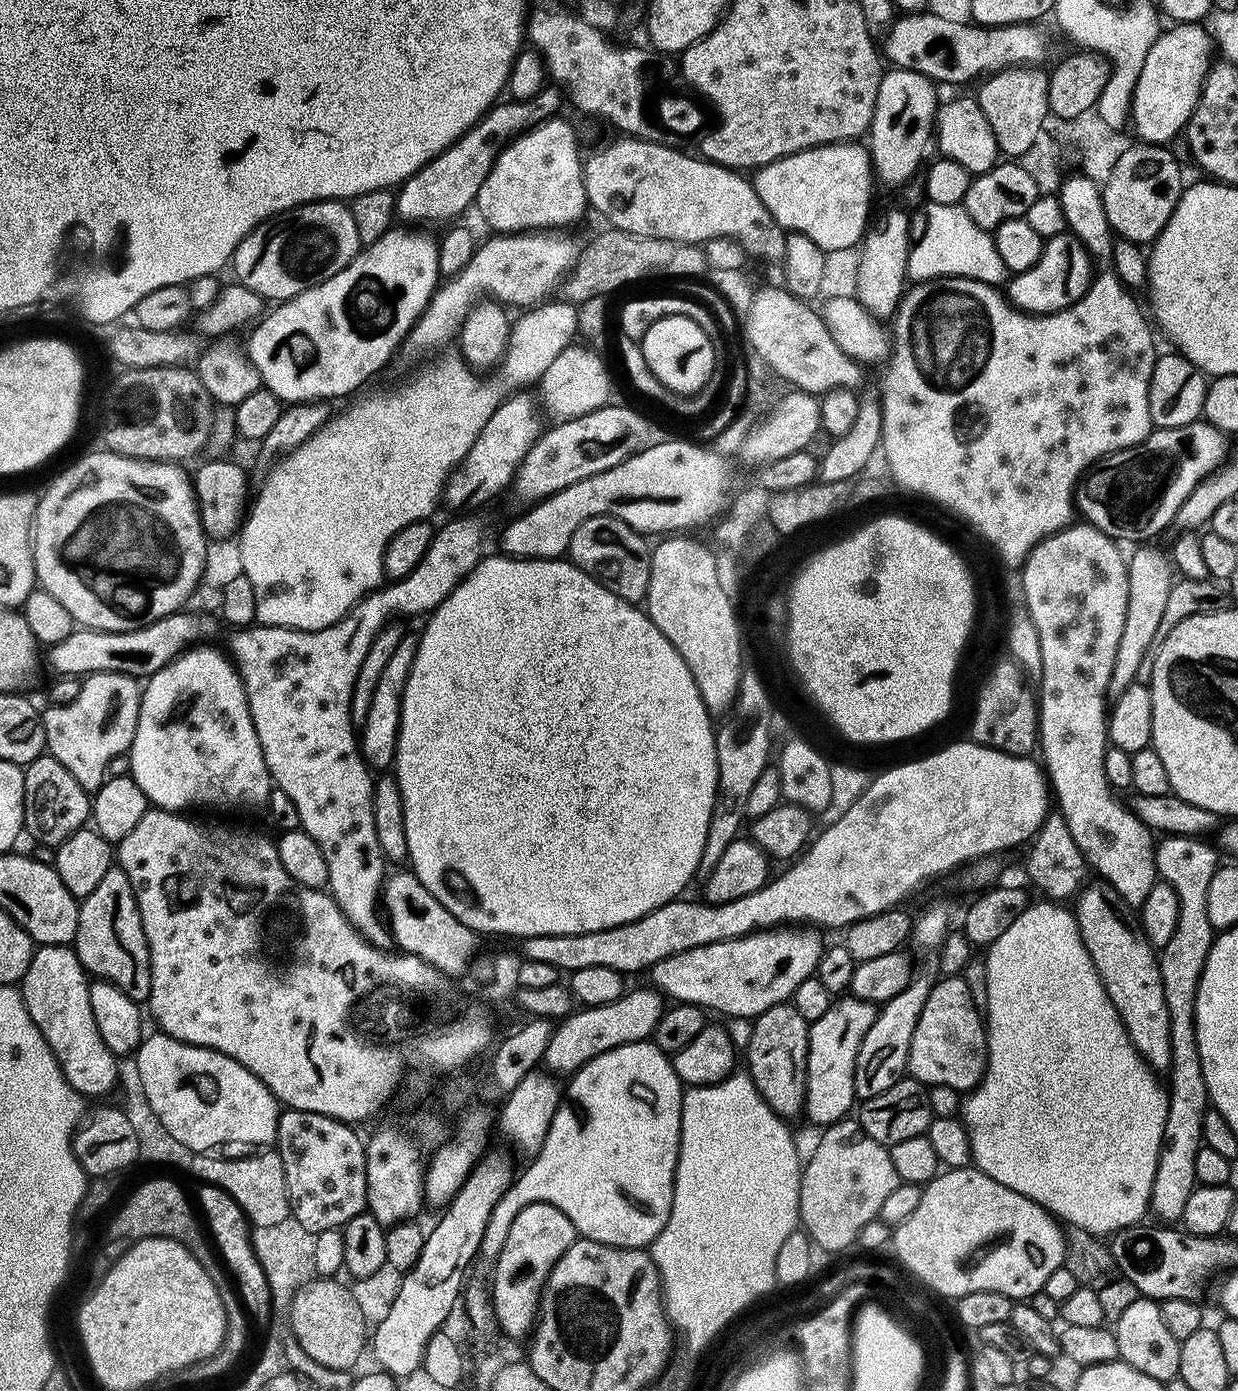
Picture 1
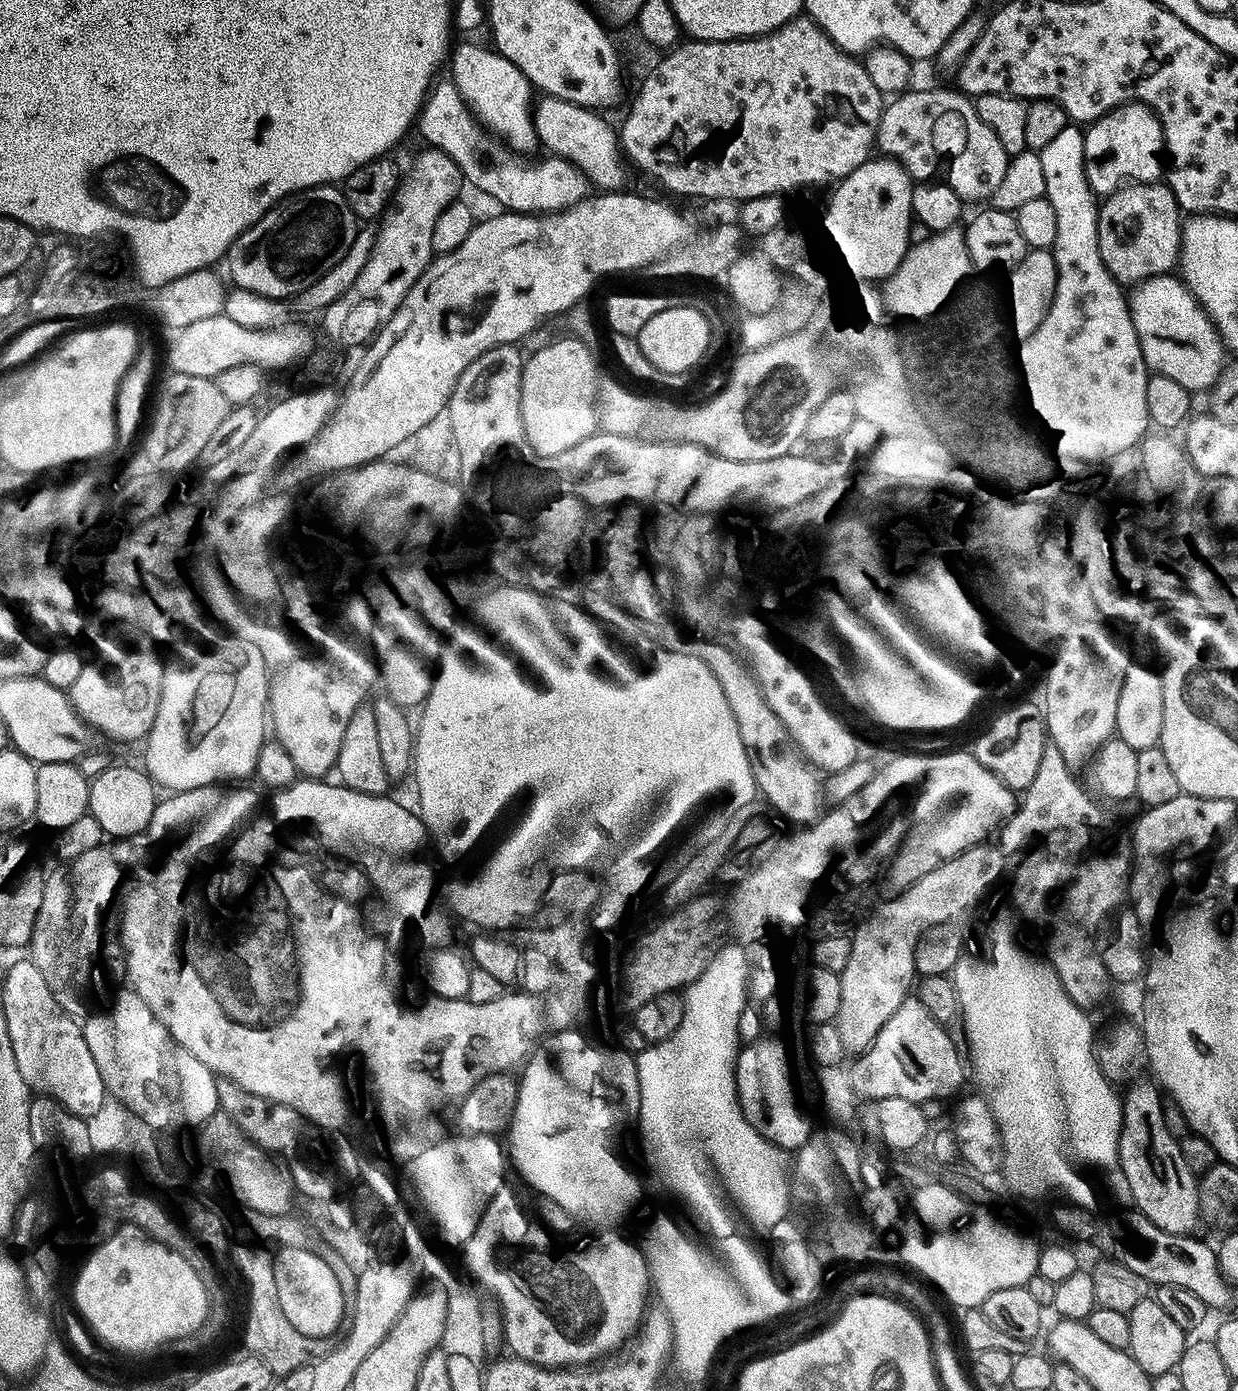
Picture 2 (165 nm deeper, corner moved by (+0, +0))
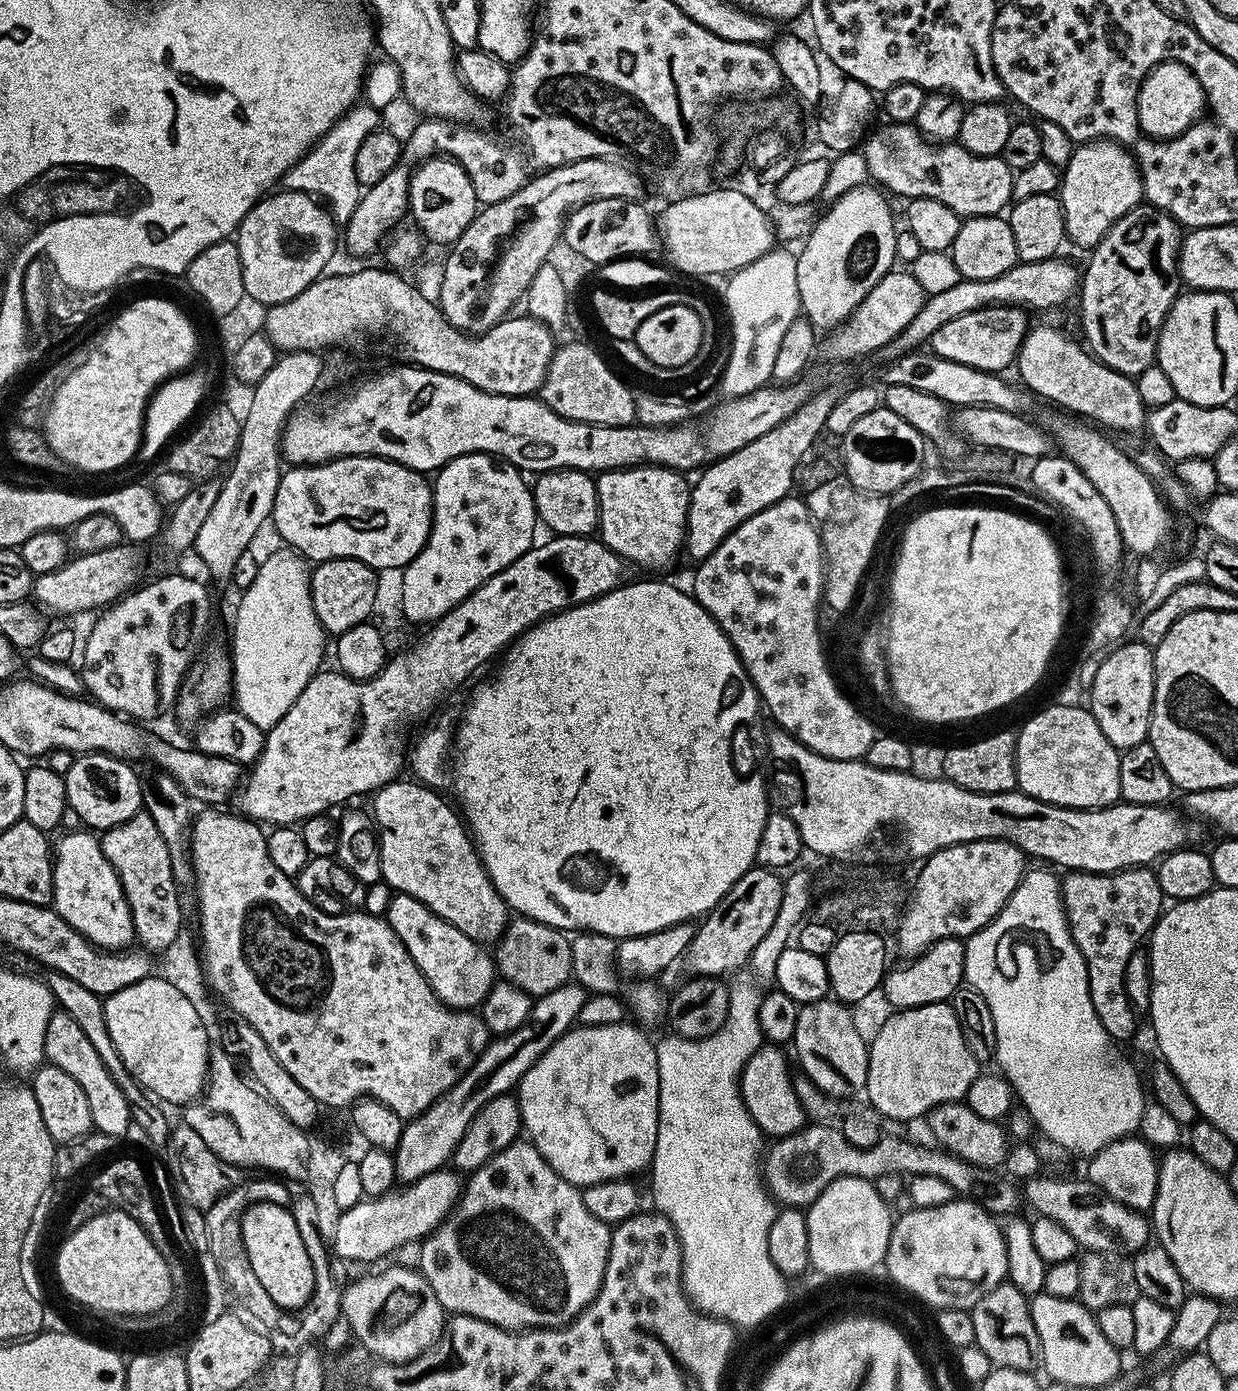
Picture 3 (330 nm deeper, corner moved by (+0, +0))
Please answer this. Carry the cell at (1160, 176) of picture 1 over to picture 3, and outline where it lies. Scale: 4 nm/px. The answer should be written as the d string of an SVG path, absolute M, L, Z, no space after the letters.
M1137 206L1122 218L1118 218L1106 230L1106 234L1091 249L1088 269L1082 272L1082 285L1078 290L1080 312L1084 315L1084 332L1093 344L1094 355L1107 368L1113 368L1124 376L1138 377L1142 370L1153 367L1156 358L1156 334L1168 308L1172 305L1174 292L1168 289L1168 279L1178 272L1182 228L1172 216L1159 208Z

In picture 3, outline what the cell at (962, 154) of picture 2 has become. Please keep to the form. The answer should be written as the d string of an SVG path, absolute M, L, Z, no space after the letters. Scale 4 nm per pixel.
M884 122L881 128L875 128L873 127L867 133L862 144L862 153L865 156L869 177L881 189L891 193L893 197L895 197L894 195L904 196L903 198L908 200L917 200L923 196L934 198L938 202L946 202L946 206L950 206L950 210L954 210L962 218L998 216L1013 203L1012 178L1014 171L1001 155L979 156L966 150L959 142L940 142L933 146L925 139L920 129L912 124Z

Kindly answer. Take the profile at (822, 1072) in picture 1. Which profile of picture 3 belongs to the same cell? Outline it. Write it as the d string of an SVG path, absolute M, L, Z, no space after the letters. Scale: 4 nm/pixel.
M762 1046L746 1062L744 1073L740 1076L742 1091L744 1094L744 1104L750 1110L761 1132L767 1137L772 1136L792 1136L800 1127L806 1124L806 1117L802 1106L799 1104L798 1094L795 1093L793 1084L793 1073L788 1073L788 1060L784 1057L785 1049L780 1046Z

